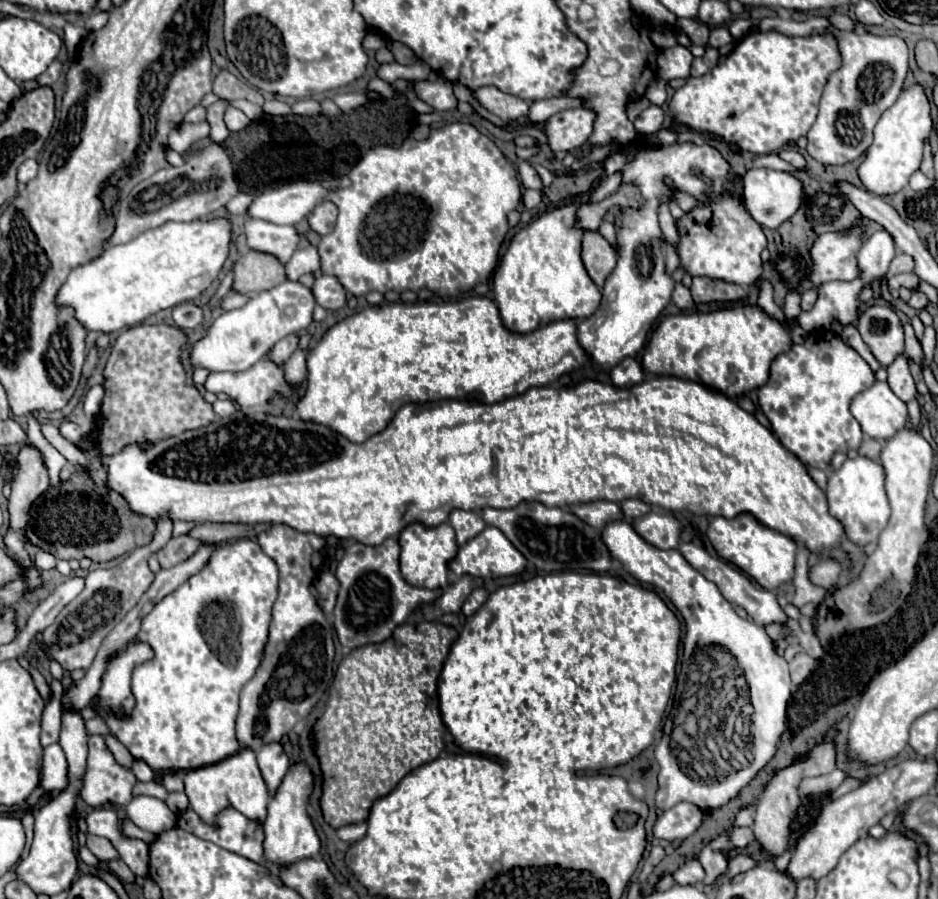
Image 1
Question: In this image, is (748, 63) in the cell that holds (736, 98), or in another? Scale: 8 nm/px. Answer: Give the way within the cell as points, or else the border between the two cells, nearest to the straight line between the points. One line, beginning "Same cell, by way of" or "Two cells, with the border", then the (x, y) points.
Same cell, by way of (755, 82)

